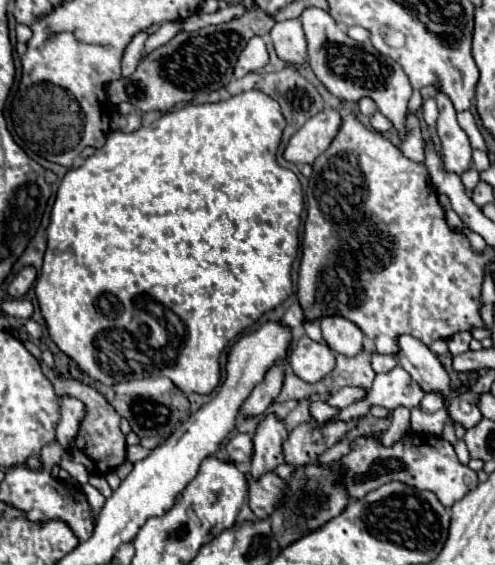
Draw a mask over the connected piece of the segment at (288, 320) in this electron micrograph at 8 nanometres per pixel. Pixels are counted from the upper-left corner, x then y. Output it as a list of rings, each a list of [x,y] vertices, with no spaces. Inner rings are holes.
[[[294,302],[294,304],[286,310],[286,314],[284,314],[284,318],[282,318],[282,324],[290,326],[290,328],[302,328],[302,320],[304,320],[304,308],[302,308],[298,302]]]

